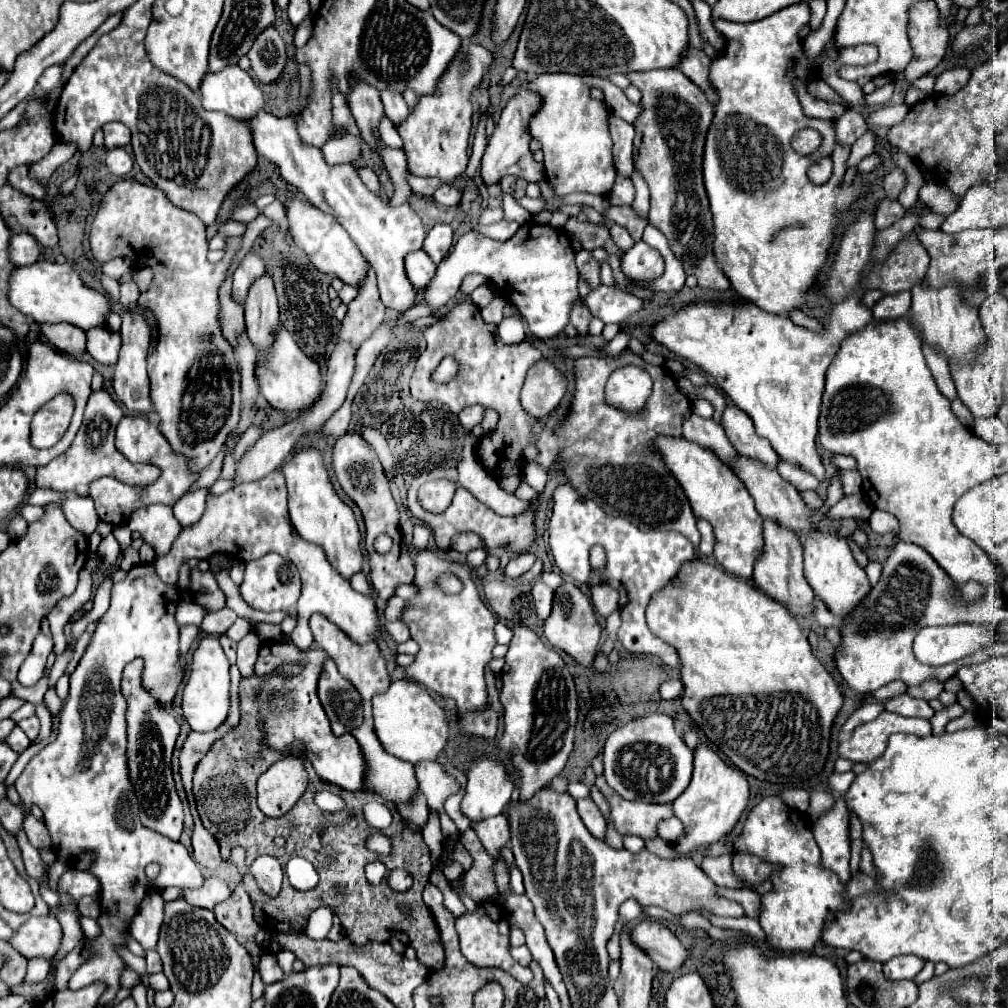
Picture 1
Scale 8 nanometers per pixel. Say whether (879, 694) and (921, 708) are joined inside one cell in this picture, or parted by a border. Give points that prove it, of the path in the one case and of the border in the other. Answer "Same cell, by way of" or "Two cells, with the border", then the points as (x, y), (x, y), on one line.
Two cells, with the border (885, 702), (887, 702), (889, 699), (893, 699), (893, 697), (898, 697), (899, 695), (902, 695), (903, 693), (907, 692)

